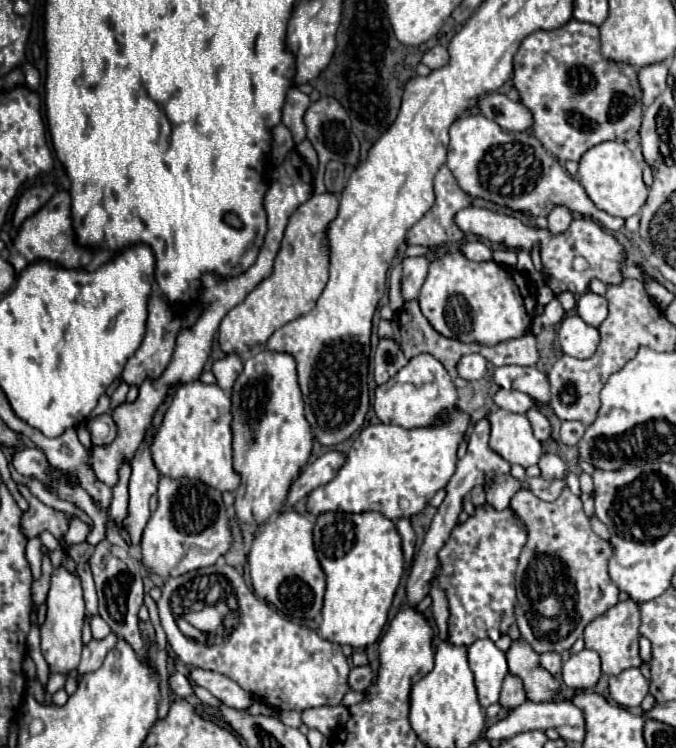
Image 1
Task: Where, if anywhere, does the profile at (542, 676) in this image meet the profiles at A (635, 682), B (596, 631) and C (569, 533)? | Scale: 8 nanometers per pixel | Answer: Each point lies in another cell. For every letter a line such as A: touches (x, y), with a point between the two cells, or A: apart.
A: apart
B: apart
C: touches (531, 646)

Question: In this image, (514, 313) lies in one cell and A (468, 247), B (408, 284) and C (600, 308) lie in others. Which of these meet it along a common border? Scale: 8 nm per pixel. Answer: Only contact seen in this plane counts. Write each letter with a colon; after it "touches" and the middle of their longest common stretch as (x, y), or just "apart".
A: touches (471, 259)
B: touches (425, 278)
C: apart

